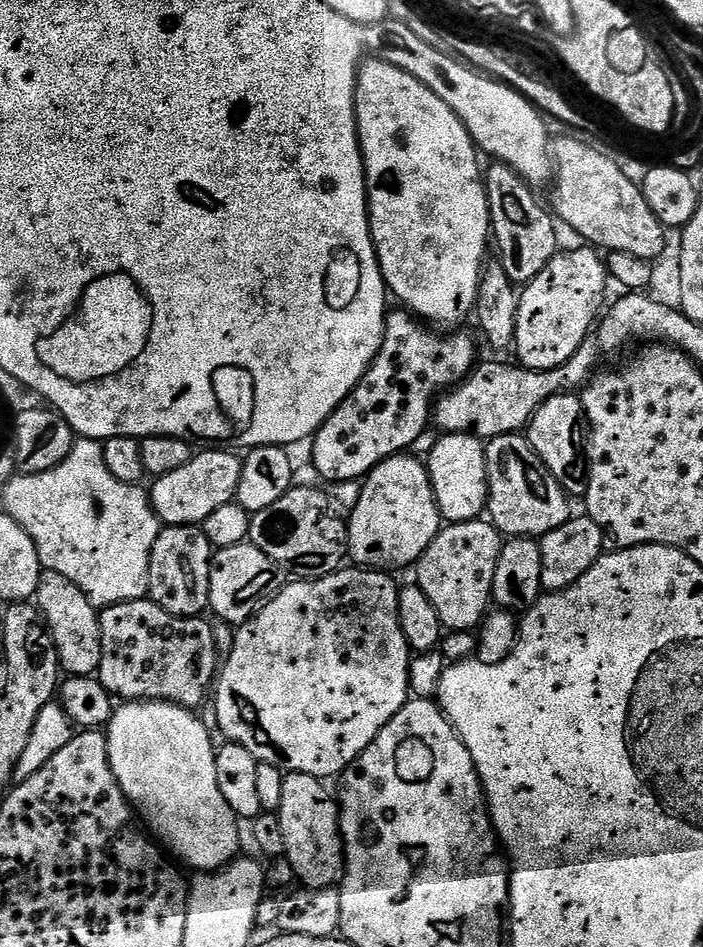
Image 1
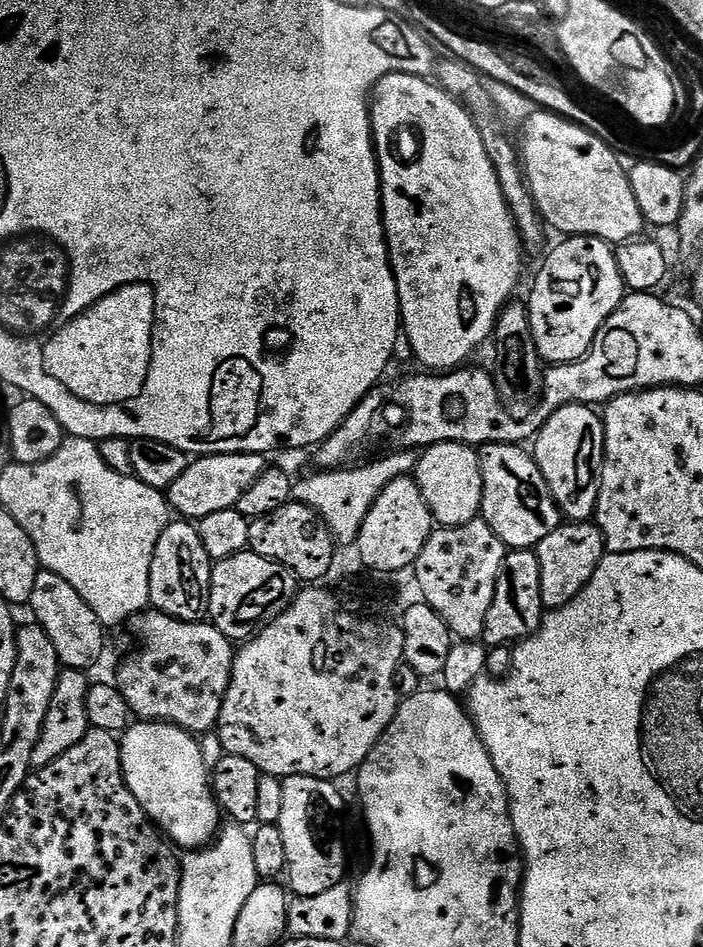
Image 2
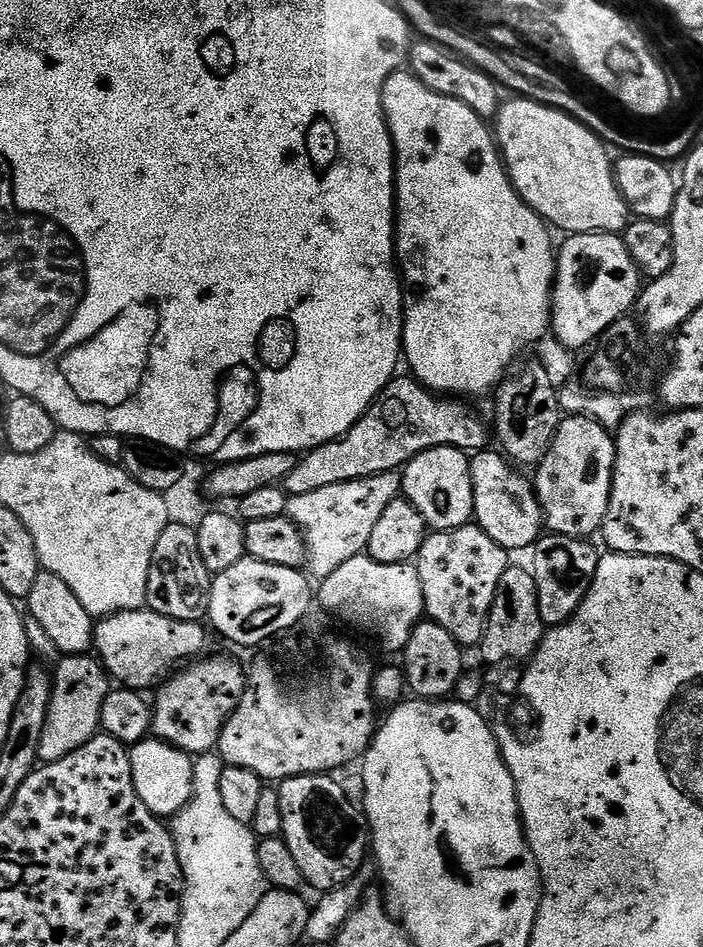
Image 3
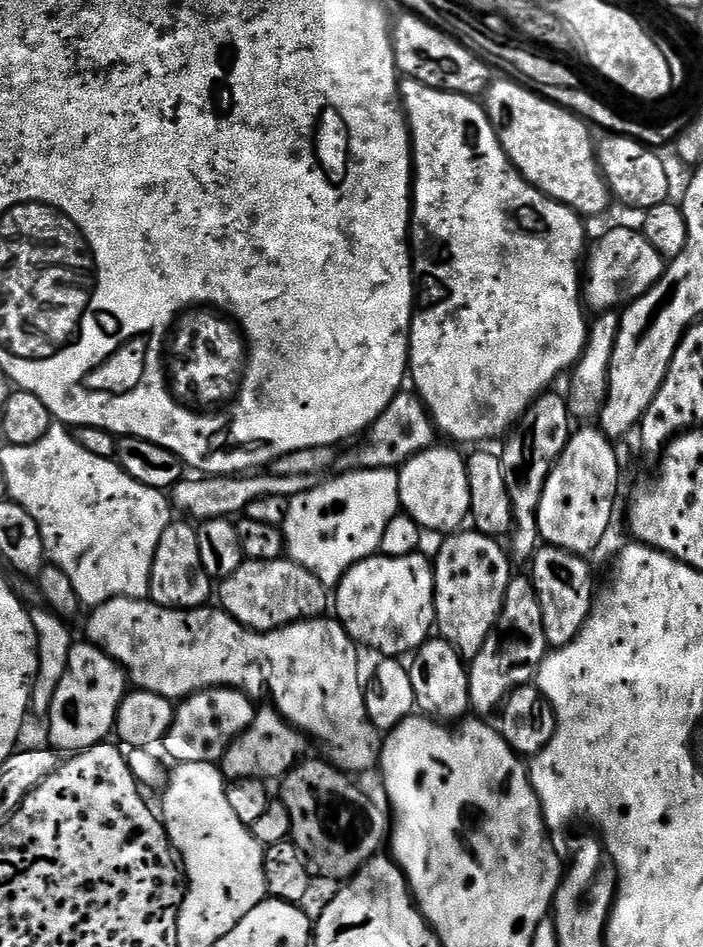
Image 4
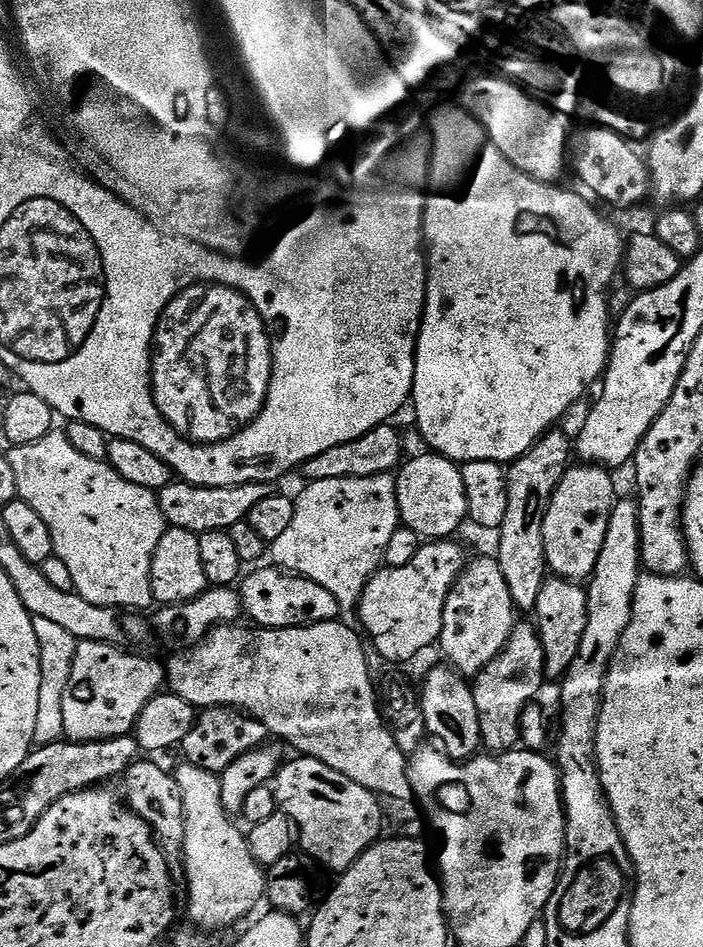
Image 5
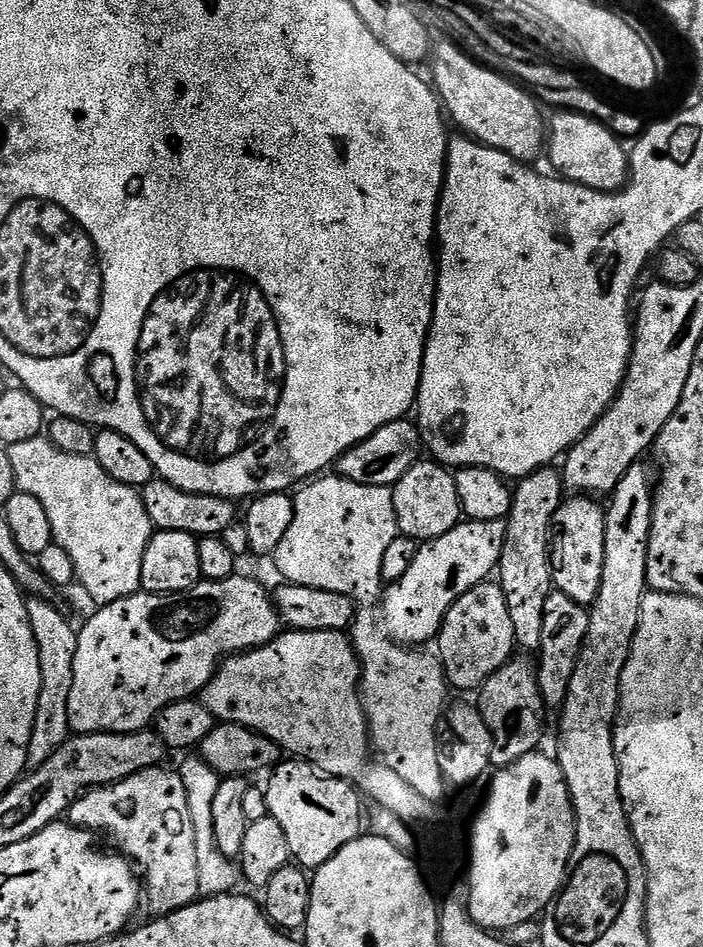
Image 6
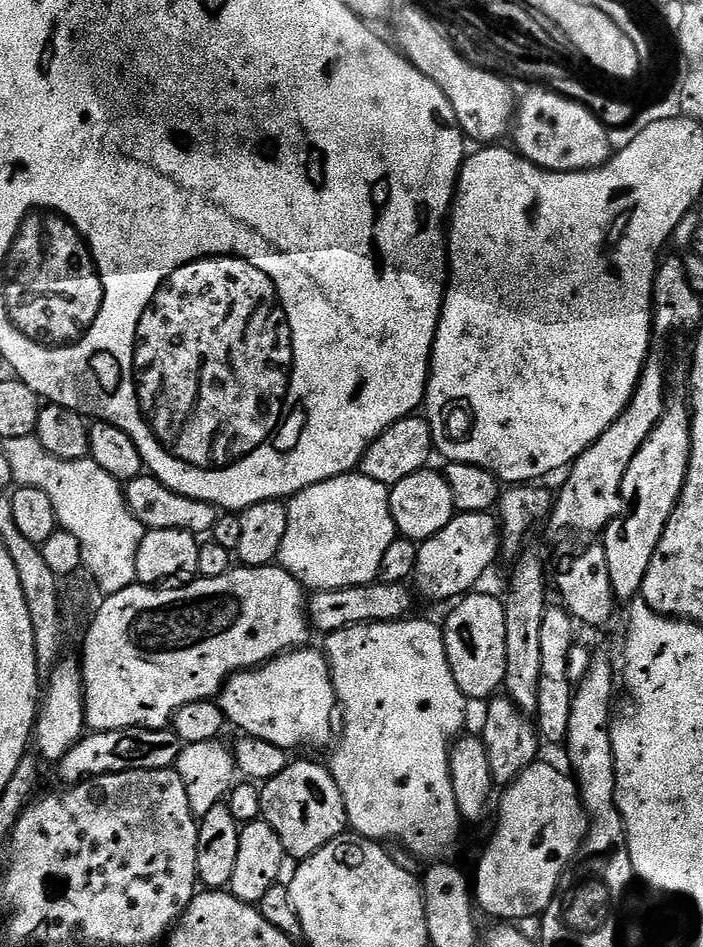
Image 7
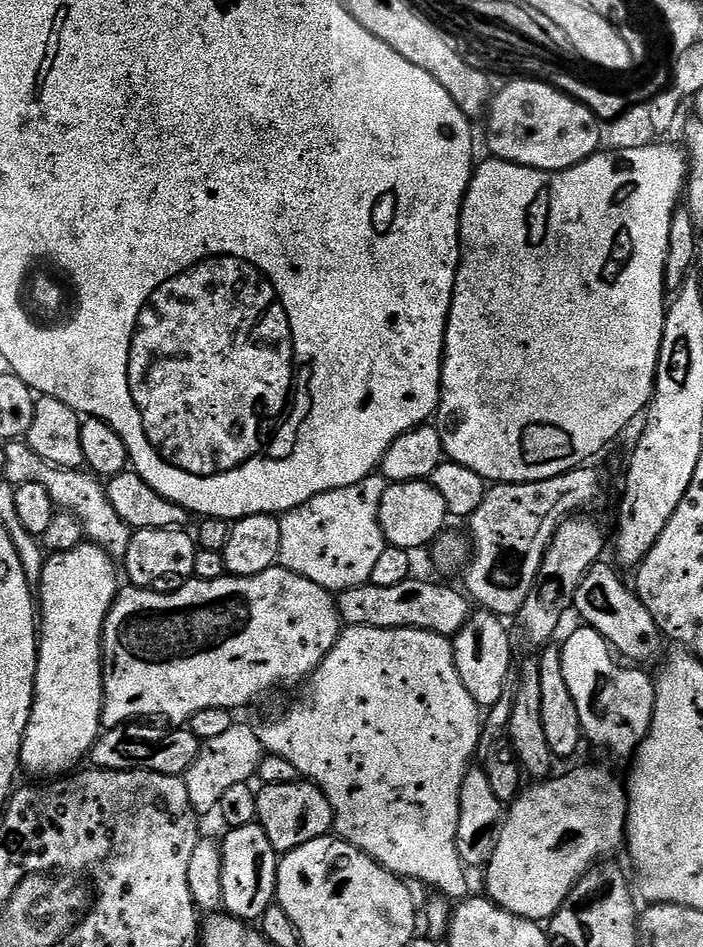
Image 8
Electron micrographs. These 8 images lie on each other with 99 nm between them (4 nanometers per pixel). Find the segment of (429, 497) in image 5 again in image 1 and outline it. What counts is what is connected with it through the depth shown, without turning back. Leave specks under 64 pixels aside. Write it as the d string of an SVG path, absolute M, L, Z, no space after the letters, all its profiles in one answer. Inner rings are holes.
M449 432L441 435L440 441L426 458L428 477L432 480L440 514L448 524L461 524L485 515L488 506L488 467L484 445L485 441L477 436Z

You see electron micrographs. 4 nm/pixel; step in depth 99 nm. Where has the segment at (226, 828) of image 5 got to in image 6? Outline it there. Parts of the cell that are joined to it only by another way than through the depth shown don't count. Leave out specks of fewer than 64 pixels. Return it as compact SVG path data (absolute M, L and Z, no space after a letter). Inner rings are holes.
M199 755L189 756L192 757L178 765L178 771L190 802L190 822L194 822L194 838L198 846L198 886L205 897L227 896L237 891L236 883L241 883L242 873L235 859L224 856L222 850L216 848L214 794L218 794L222 777L205 760L201 760Z

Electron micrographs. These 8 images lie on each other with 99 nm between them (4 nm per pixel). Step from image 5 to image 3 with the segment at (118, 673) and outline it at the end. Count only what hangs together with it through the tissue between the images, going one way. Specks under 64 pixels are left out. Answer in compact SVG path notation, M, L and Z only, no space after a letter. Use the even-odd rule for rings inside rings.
M95 655L64 656L52 676L52 697L46 714L46 726L42 726L42 738L38 742L40 760L53 764L66 754L78 750L92 736L101 731L102 702L110 691L110 677Z

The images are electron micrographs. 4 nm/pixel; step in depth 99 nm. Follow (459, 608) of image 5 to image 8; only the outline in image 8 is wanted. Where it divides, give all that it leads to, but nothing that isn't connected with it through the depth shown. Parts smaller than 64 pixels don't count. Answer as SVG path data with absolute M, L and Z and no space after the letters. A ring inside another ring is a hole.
M476 610L469 615L462 630L452 640L452 653L458 666L458 674L462 678L462 686L470 690L470 698L474 698L474 702L484 710L492 708L494 702L498 702L506 694L504 683L507 682L508 671L512 668L512 640L508 637L508 628L504 624L507 623L490 611Z

